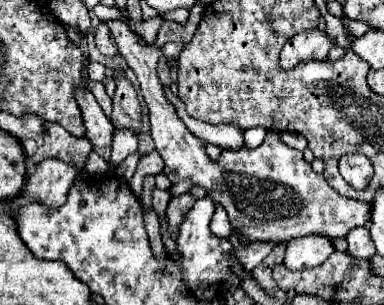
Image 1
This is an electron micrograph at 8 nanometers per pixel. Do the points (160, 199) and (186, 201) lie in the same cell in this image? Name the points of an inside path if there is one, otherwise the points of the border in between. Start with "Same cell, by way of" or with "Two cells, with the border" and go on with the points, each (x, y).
Two cells, with the border (166, 216), (165, 213), (168, 204), (170, 203), (171, 197)

